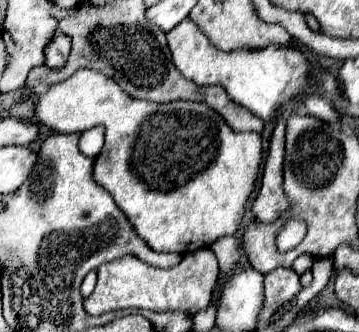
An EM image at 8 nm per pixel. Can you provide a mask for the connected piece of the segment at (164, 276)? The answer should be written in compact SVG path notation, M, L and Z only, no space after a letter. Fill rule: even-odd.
M200 250L186 256L172 268L154 268L136 256L122 256L98 268L98 284L84 300L84 308L90 314L102 314L120 308L146 308L154 312L186 310L196 314L206 308L212 298L212 290L218 280L218 260L212 250Z

